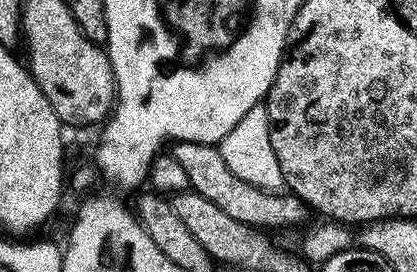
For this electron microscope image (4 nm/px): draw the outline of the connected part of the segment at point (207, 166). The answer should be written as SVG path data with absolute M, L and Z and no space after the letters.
M181 140L170 145L169 155L175 158L178 165L185 170L185 175L189 177L191 183L190 191L201 194L201 198L209 198L209 202L213 202L213 206L225 210L225 214L229 214L229 218L242 224L249 224L252 229L291 228L294 224L301 223L309 215L308 209L298 196L266 192L237 178L225 166L225 160L221 158L218 147Z

